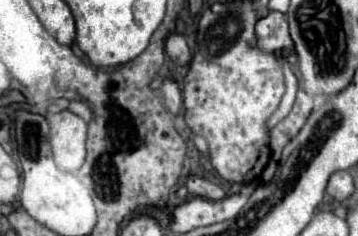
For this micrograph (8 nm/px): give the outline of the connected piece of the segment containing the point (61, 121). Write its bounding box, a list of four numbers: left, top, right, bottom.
[49,111,87,171]

